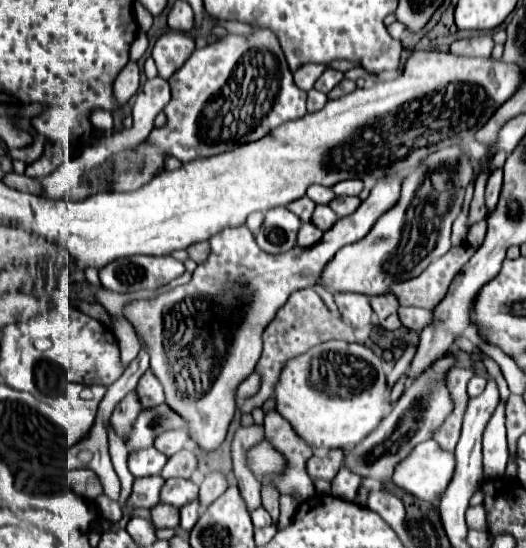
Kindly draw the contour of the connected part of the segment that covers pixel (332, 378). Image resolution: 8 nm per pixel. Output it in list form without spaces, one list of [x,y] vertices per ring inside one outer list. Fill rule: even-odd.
[[[327,341],[305,355],[299,355],[297,359],[291,359],[283,371],[281,379],[275,385],[275,399],[277,399],[277,411],[295,427],[297,435],[301,435],[309,445],[313,447],[327,447],[327,449],[351,449],[359,441],[363,441],[379,421],[391,413],[391,389],[387,385],[387,377],[379,373],[379,363],[383,359],[373,353],[367,345],[361,343],[347,343],[347,341]],[[311,363],[317,363],[315,369],[311,369]]]

